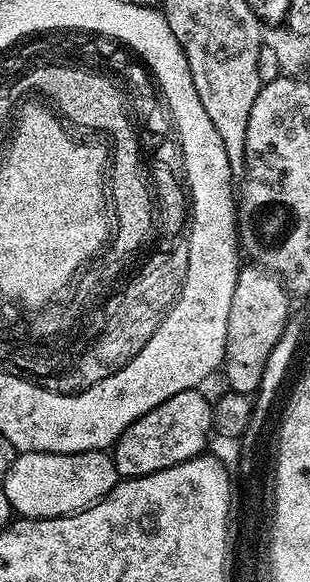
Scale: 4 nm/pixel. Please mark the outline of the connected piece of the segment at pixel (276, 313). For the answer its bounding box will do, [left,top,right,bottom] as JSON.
[221,265,292,397]

